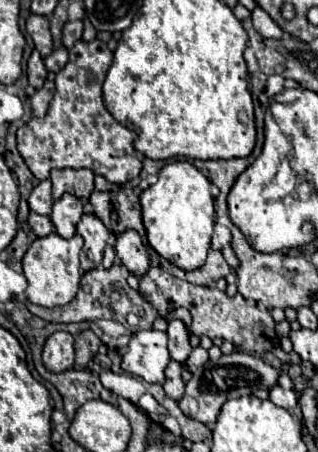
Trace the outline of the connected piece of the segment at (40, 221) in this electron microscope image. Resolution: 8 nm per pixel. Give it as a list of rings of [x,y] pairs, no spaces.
[[[31,213],[29,215],[29,225],[31,229],[37,233],[37,237],[47,237],[53,233],[53,223],[49,217],[39,215],[39,213]]]

